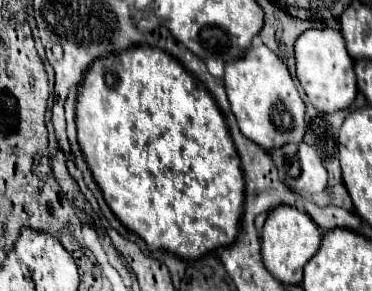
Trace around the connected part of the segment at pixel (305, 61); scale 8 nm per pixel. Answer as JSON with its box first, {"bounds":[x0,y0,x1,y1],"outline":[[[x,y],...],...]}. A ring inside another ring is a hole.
{"bounds":[295,29,355,113],"outline":[[[307,29],[295,41],[295,61],[297,61],[297,79],[309,97],[311,105],[321,113],[335,113],[347,109],[355,95],[355,73],[353,59],[345,51],[345,41],[335,29]]]}

